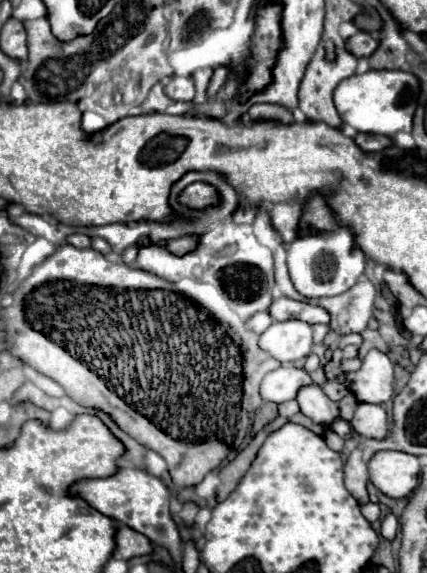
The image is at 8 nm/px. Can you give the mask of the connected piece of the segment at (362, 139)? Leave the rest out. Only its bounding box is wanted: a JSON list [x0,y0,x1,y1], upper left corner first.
[354,132,394,152]

